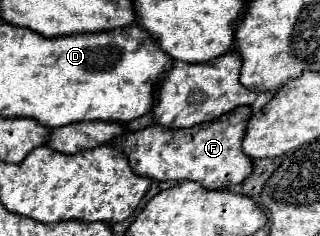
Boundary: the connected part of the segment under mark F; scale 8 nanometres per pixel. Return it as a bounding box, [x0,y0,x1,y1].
[112,106,254,190]

